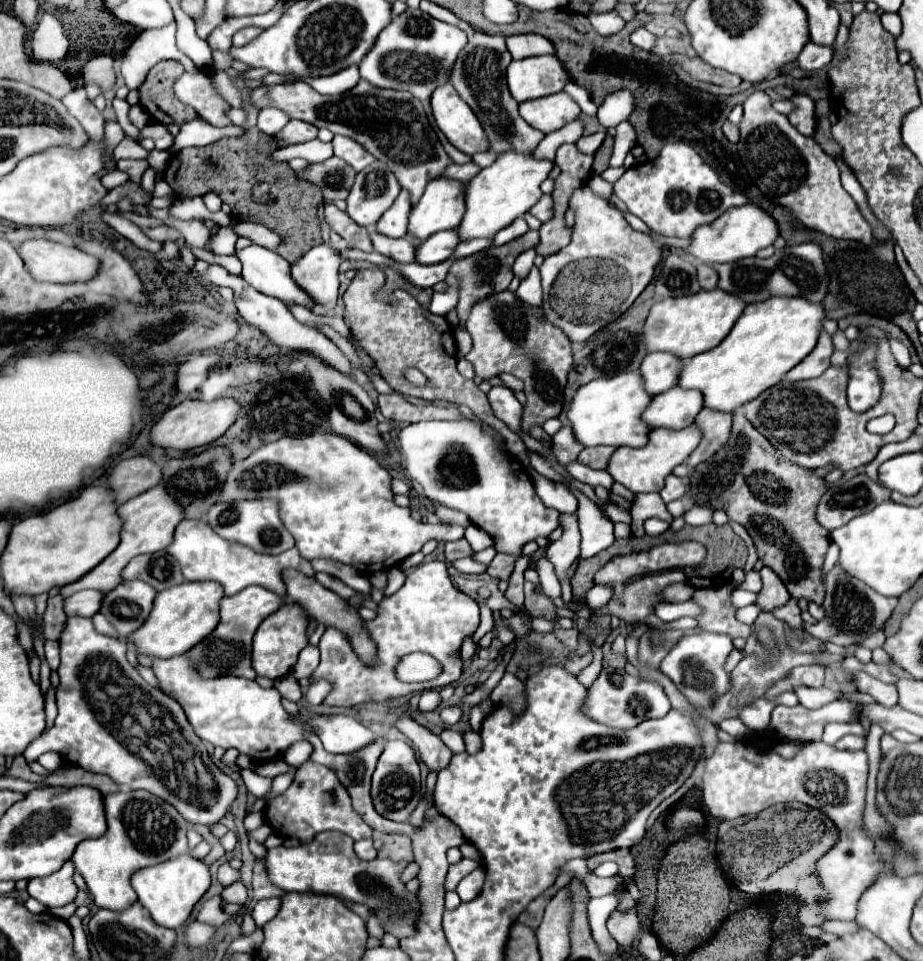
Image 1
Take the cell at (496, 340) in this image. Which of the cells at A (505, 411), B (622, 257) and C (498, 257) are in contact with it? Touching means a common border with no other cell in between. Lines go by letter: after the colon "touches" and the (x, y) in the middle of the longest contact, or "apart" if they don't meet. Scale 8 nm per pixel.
A: touches (520, 418)
B: touches (556, 325)
C: touches (479, 299)

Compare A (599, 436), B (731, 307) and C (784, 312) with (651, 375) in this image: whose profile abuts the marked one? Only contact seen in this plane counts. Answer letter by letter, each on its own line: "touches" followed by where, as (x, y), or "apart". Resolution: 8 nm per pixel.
A: touches (644, 384)
B: touches (668, 351)
C: touches (680, 372)

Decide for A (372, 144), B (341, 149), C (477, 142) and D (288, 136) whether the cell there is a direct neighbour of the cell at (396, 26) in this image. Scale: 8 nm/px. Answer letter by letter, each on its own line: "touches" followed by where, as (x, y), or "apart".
A: touches (391, 88)
B: apart
C: touches (437, 88)
D: apart

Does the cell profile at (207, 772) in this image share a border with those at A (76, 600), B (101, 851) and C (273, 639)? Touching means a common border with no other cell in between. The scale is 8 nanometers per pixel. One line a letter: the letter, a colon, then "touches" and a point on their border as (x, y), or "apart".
A: touches (79, 616)
B: touches (162, 799)
C: apart

